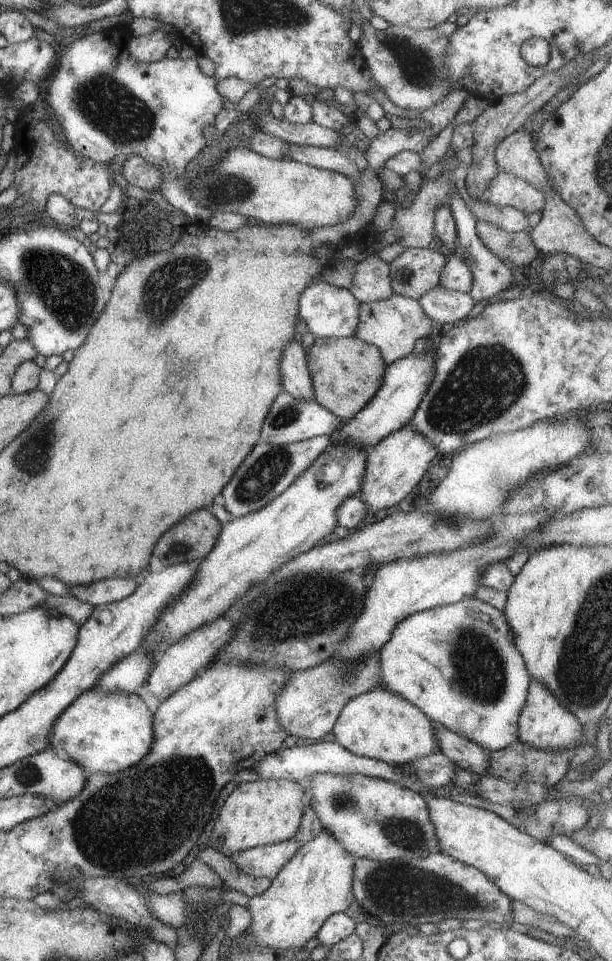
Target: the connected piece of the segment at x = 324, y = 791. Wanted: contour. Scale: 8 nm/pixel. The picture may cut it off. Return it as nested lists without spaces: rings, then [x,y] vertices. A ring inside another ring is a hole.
[[[318,772],[308,778],[303,789],[306,803],[318,814],[322,829],[332,833],[352,856],[387,863],[440,852],[428,804],[410,788],[364,774]]]

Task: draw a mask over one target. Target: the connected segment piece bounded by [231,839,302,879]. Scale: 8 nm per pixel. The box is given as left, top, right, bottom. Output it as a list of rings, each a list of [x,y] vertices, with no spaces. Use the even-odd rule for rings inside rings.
[[[290,839],[278,844],[259,846],[240,851],[231,856],[232,862],[239,868],[239,874],[251,875],[254,878],[266,877],[273,879],[298,850],[302,842]]]

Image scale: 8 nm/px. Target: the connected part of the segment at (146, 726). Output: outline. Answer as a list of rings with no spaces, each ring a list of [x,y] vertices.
[[[96,688],[83,692],[58,716],[50,746],[64,749],[69,759],[88,772],[116,774],[136,766],[152,748],[152,712],[136,693],[106,694]]]

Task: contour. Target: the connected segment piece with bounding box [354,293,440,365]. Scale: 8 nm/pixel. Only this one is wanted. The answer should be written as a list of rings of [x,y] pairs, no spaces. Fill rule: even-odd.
[[[398,293],[390,296],[388,300],[360,303],[360,314],[358,314],[358,326],[354,337],[364,340],[368,344],[374,344],[384,362],[387,365],[394,364],[396,360],[406,358],[420,338],[429,338],[435,335],[440,326],[434,323],[432,318],[428,318],[420,306],[418,300],[414,300]]]

